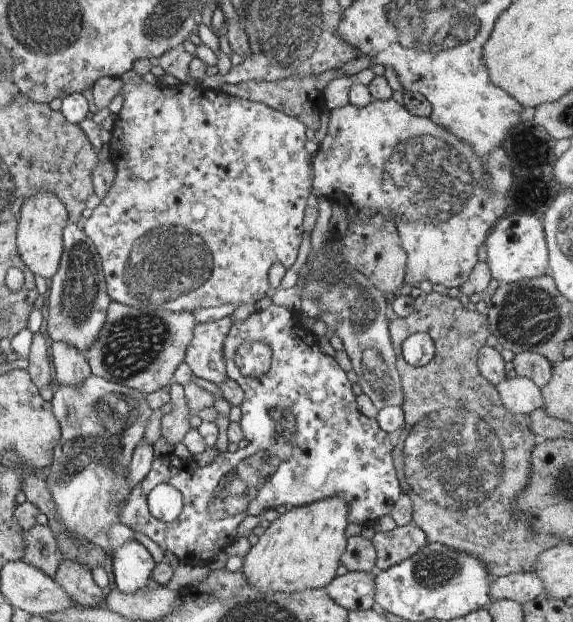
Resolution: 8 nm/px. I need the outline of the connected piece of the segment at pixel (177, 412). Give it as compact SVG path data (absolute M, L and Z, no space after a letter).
M174 380L170 385L173 410L164 414L161 419L161 437L164 437L166 443L176 445L182 442L186 433L191 430L189 417L192 413L186 401L185 387Z

